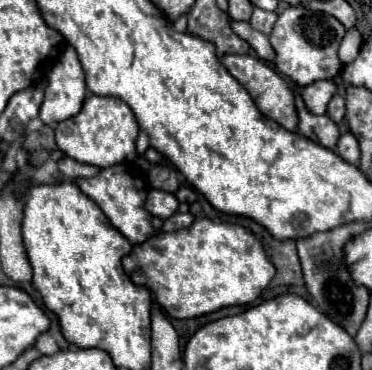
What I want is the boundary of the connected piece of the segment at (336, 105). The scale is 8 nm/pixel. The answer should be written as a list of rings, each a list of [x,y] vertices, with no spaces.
[[[335,95],[335,97],[331,99],[331,103],[329,103],[329,107],[327,107],[327,115],[329,115],[335,123],[339,123],[339,121],[345,117],[345,99],[343,99],[341,95]]]

